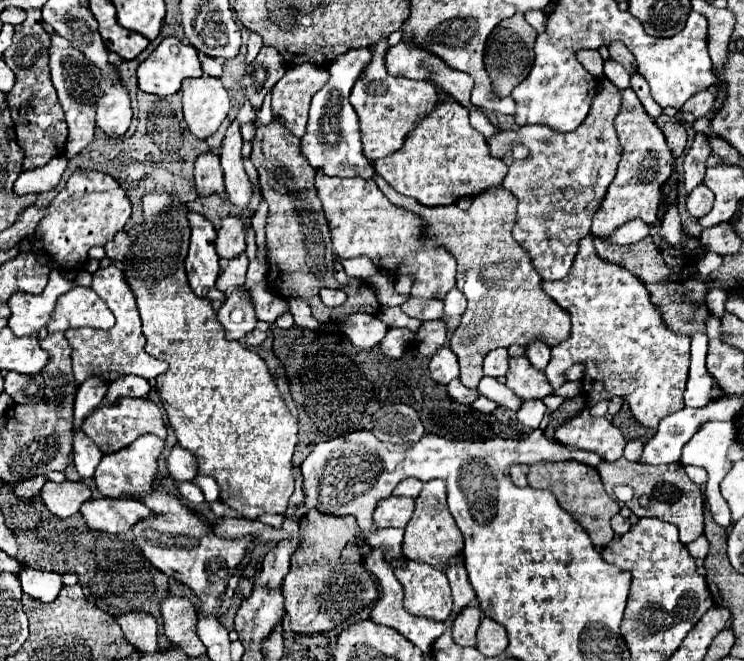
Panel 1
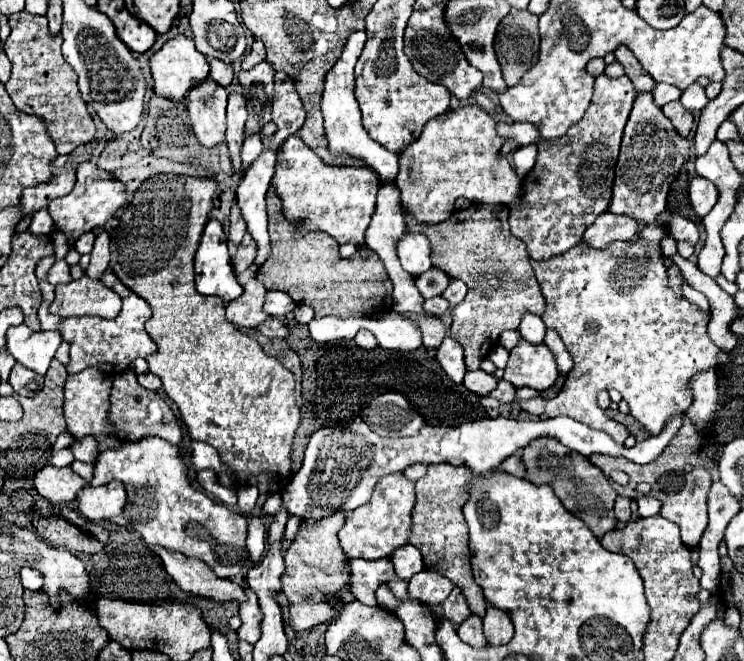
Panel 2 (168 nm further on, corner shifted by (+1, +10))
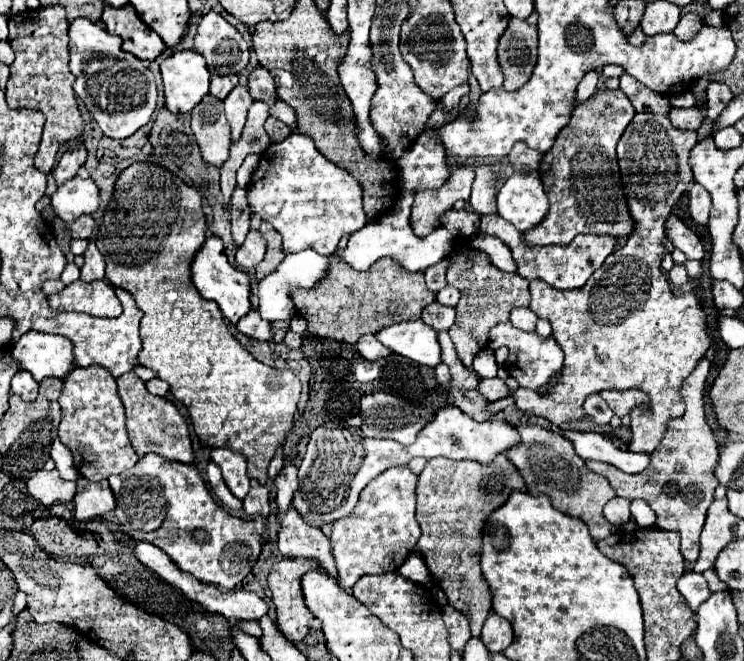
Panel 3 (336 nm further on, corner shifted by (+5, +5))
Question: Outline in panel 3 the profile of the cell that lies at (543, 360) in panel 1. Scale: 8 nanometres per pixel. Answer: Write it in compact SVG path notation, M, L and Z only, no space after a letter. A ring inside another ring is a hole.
M516 307L510 313L510 323L522 331L534 331L536 325L536 315L528 307Z

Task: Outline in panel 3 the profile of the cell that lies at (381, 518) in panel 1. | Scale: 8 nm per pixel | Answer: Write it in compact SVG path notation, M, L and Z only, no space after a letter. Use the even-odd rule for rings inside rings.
M408 467L386 469L364 487L354 511L332 523L332 555L338 569L338 581L344 589L350 591L362 575L398 571L416 547L422 535L414 513L416 481L418 477Z

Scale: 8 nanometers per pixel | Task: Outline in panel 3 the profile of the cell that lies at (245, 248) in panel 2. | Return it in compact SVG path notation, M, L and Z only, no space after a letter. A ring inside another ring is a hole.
M252 229L246 235L246 241L236 251L236 265L244 271L254 269L264 259L264 253L266 253L266 241L258 231Z

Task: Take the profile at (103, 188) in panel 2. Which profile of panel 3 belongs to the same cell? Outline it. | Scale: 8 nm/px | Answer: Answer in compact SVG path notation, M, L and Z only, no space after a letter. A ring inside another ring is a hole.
M74 177L56 189L50 207L64 219L64 223L72 223L84 213L92 215L98 209L98 201L100 195L96 183L90 177Z

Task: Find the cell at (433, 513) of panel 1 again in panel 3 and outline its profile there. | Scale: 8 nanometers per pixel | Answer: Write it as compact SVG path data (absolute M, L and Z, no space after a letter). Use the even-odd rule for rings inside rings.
M496 455L488 465L470 459L430 459L418 477L416 517L422 527L418 547L424 549L428 571L444 589L448 603L468 617L474 637L480 637L482 625L492 611L492 593L480 571L480 535L490 513L504 505L514 489L524 491L526 485L506 455Z

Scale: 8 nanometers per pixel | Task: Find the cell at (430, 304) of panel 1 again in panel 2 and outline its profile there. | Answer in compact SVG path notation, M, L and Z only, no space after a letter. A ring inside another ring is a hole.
M434 296L434 298L424 300L424 312L434 314L434 316L442 316L442 314L448 310L448 306L450 306L450 304L448 304L442 296Z

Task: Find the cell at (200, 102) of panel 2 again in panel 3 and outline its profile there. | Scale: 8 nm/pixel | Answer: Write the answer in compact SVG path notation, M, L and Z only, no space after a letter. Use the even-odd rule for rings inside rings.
M212 95L192 111L192 133L200 147L200 153L208 165L222 167L228 159L232 143L230 125L224 117L224 103Z

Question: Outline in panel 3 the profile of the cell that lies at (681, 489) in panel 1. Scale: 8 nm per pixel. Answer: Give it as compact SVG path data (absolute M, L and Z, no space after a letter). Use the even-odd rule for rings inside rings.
M702 357L700 363L694 367L694 371L684 379L680 397L686 405L686 411L682 417L668 421L666 435L660 441L660 445L656 447L656 451L650 455L648 469L644 469L642 473L636 473L636 475L628 475L608 463L586 461L588 469L604 475L610 481L610 485L618 497L626 497L630 501L638 499L638 497L644 499L656 513L656 525L660 529L680 533L682 555L690 563L694 563L698 559L700 531L702 531L706 511L714 499L714 489L716 489L714 467L718 461L718 443L714 441L714 433L704 419L704 405L702 405L708 369L710 369L710 361L706 357ZM696 453L700 453L700 459Z

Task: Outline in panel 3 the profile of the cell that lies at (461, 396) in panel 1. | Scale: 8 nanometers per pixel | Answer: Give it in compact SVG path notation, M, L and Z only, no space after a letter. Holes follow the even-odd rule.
M498 377L482 379L480 381L480 393L484 393L484 397L490 397L490 401L498 401L498 399L504 399L504 397L510 395L506 383Z

